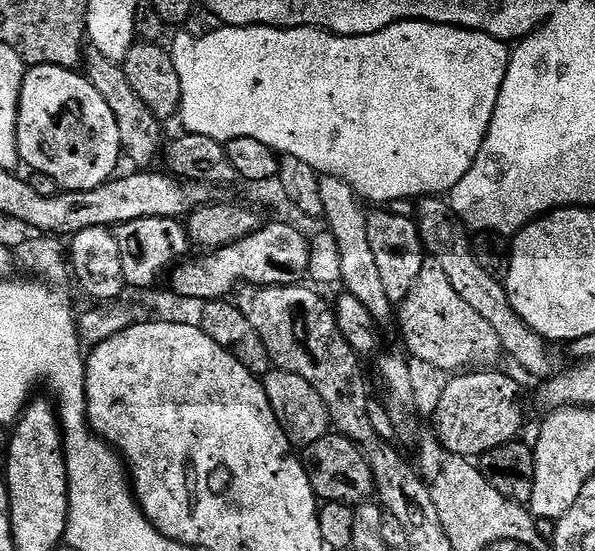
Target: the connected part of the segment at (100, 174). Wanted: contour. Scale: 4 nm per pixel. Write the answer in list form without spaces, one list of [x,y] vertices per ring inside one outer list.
[[[58,65],[25,70],[16,144],[25,168],[52,177],[66,191],[92,191],[101,187],[117,174],[116,166],[122,160],[118,121],[114,121],[114,113],[110,113],[110,105],[106,105],[102,93],[94,89],[87,74]]]

